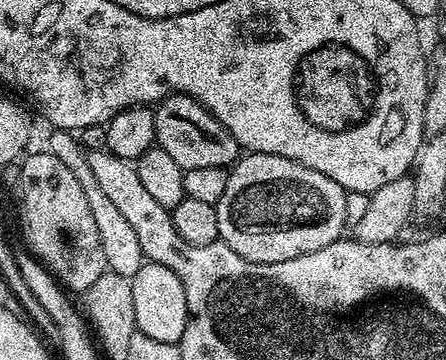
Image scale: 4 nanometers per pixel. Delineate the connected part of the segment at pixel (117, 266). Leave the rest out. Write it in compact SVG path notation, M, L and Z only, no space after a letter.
M54 129L49 133L51 134L50 144L48 144L50 154L64 161L68 169L72 169L76 182L84 192L84 198L88 200L88 209L92 209L92 218L96 220L96 229L100 233L100 246L104 249L107 268L121 275L133 277L142 268L144 256L140 249L140 241L136 238L135 231L132 230L132 225L128 225L127 219L122 216L120 209L116 209L116 205L112 205L112 200L102 192L100 185L96 185L96 177L92 177L92 169L88 169L86 151L77 138L71 132L61 129Z

